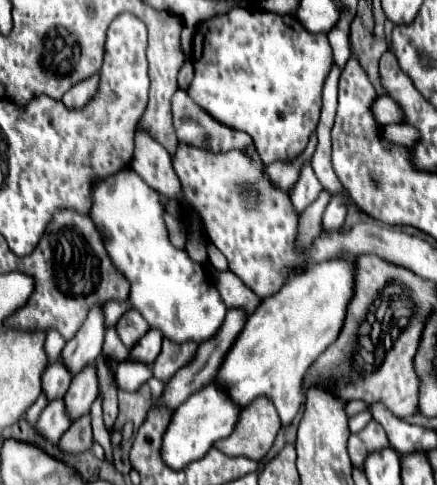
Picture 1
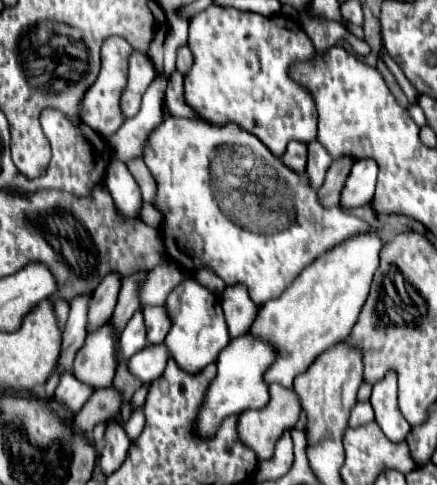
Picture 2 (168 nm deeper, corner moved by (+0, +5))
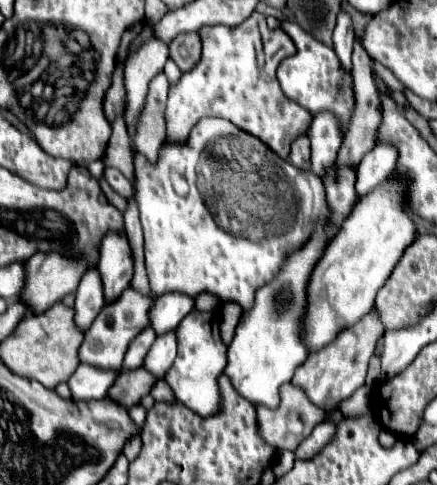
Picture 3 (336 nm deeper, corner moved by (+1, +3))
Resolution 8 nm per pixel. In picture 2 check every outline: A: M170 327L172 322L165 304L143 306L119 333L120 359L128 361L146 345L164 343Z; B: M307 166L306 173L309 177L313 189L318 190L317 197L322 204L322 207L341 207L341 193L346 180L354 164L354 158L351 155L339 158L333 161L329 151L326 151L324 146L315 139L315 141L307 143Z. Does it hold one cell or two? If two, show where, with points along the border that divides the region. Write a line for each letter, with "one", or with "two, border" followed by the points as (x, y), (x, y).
A: two, border (141, 310), (146, 339), (149, 343)
B: two, border (333, 161), (329, 165), (318, 189)

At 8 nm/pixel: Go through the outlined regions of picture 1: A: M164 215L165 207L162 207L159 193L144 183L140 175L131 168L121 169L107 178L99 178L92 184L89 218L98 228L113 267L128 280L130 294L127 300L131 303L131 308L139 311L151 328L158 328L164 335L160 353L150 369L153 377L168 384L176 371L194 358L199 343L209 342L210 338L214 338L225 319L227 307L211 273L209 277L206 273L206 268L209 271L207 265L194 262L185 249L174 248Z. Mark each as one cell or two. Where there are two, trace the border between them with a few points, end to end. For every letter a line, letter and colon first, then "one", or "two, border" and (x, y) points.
A: two, border (164, 337), (178, 343), (195, 341), (198, 344)

